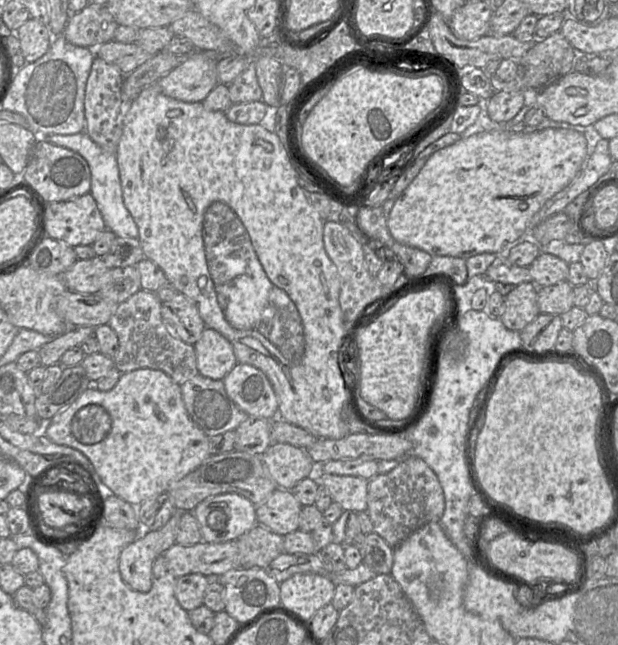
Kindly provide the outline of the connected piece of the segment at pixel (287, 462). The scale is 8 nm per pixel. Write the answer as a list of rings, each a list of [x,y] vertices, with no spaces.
[[[272,443],[262,453],[262,459],[278,488],[285,490],[292,490],[302,479],[313,476],[317,470],[317,465],[305,449],[287,443]]]

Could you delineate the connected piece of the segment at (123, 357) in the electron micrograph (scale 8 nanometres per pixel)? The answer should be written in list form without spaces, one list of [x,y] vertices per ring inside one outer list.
[[[140,289],[116,307],[108,322],[119,340],[113,361],[121,373],[140,368],[161,370],[175,383],[182,385],[199,374],[195,348],[169,330],[162,319],[161,306],[162,302],[154,292]]]

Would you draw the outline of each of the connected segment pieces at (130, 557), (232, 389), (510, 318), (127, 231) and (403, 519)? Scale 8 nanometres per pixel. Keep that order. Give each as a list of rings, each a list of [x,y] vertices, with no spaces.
[[[175,508],[168,522],[158,530],[140,531],[135,541],[127,545],[119,558],[119,570],[124,582],[133,590],[147,592],[152,586],[152,566],[155,559],[176,543],[176,527],[186,510]]]
[[[237,364],[223,379],[228,397],[248,416],[275,419],[278,401],[264,373],[249,364]]]
[[[524,282],[505,296],[505,311],[500,320],[506,328],[522,331],[539,314],[538,287],[533,282]]]
[[[85,131],[70,135],[52,134],[44,137],[51,144],[65,147],[80,154],[88,163],[91,175],[90,194],[97,203],[106,228],[119,237],[139,237],[138,226],[124,205],[116,154],[104,151]]]
[[[409,457],[390,472],[370,479],[367,504],[374,532],[393,548],[423,525],[439,522],[445,509],[444,493],[439,479],[420,457]]]

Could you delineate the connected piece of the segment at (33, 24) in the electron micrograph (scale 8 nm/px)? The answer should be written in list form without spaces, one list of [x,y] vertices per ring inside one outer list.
[[[30,17],[15,32],[26,64],[35,62],[49,49],[54,37],[47,25]]]

